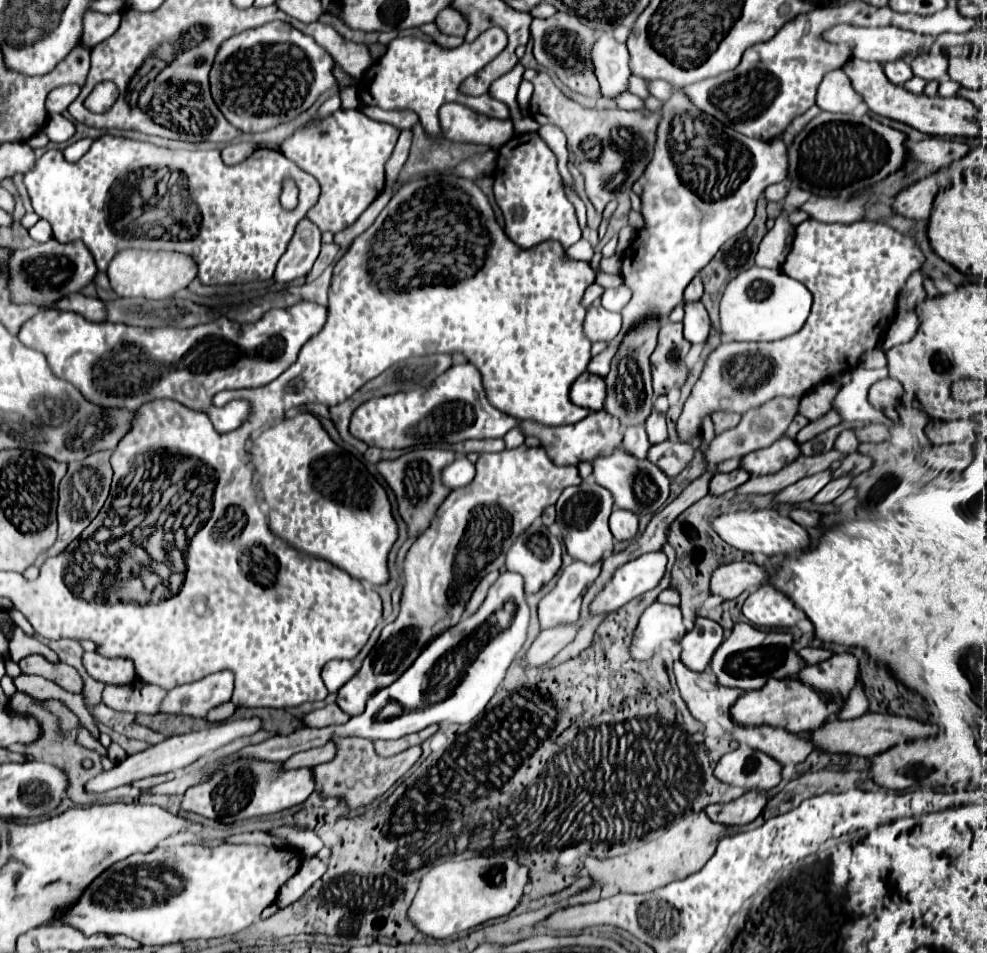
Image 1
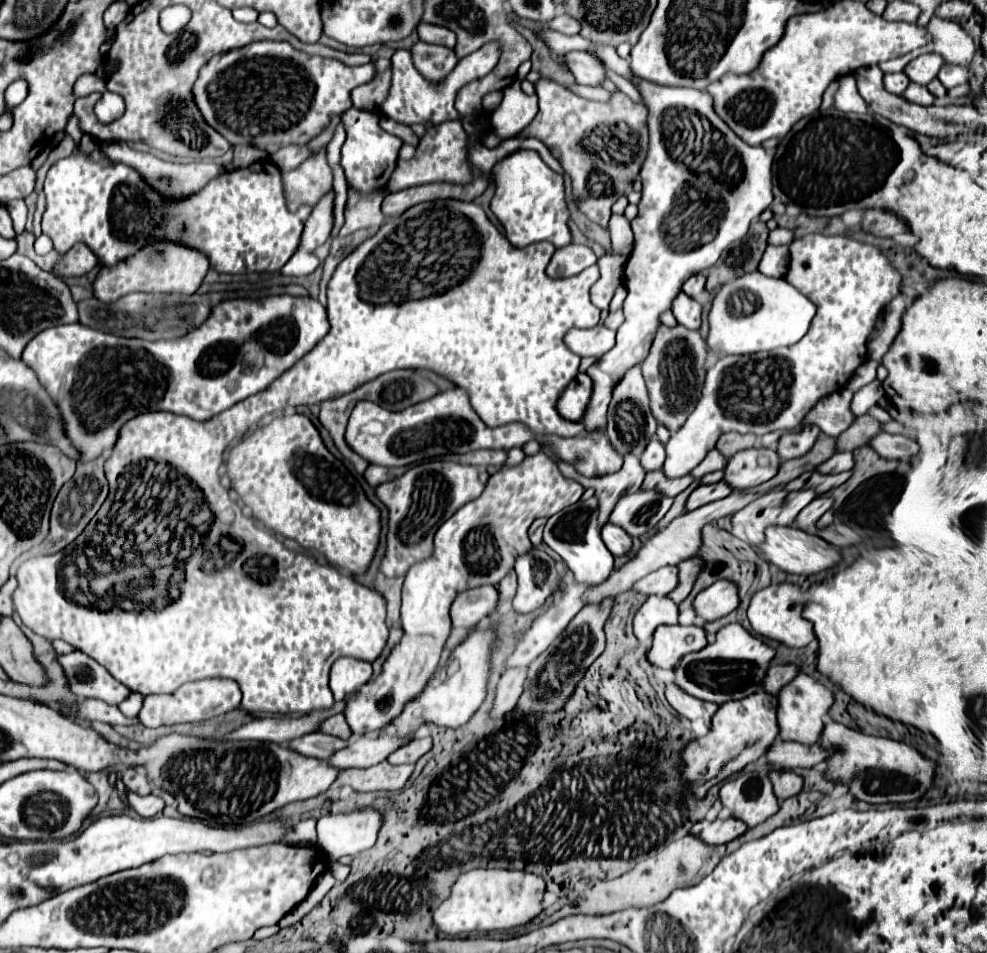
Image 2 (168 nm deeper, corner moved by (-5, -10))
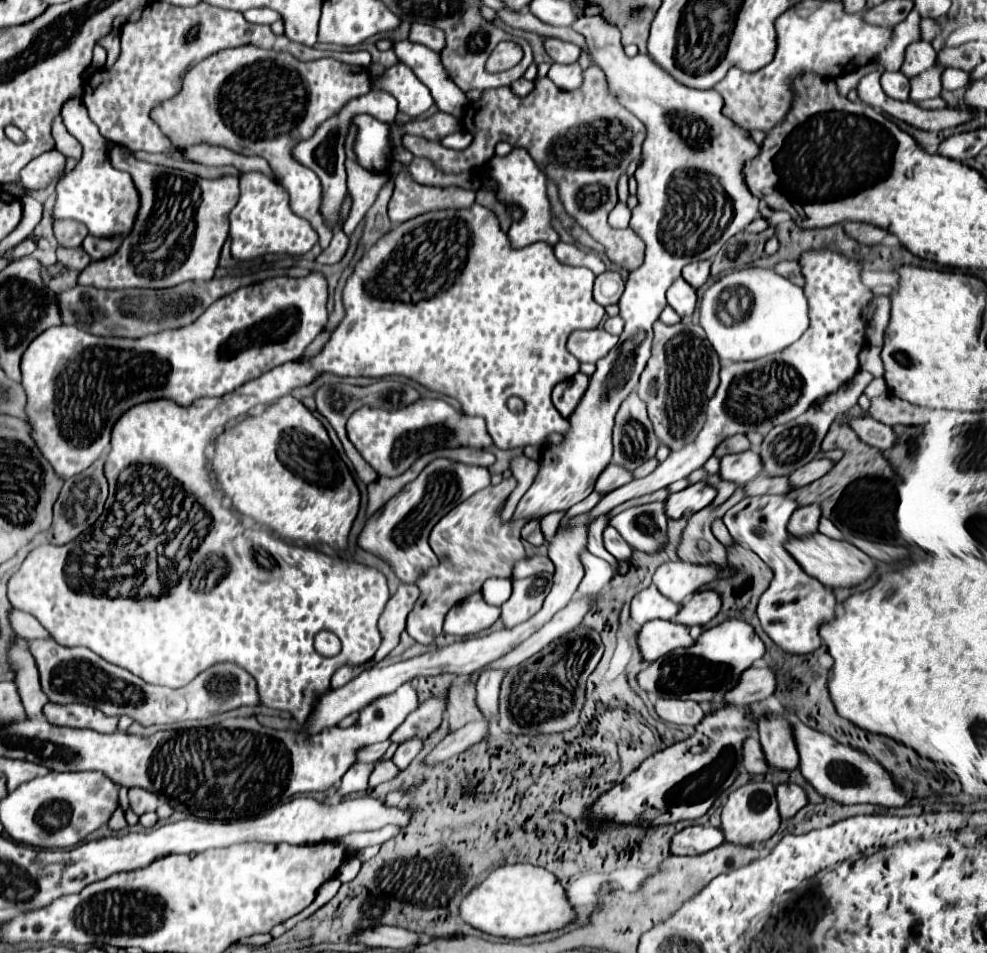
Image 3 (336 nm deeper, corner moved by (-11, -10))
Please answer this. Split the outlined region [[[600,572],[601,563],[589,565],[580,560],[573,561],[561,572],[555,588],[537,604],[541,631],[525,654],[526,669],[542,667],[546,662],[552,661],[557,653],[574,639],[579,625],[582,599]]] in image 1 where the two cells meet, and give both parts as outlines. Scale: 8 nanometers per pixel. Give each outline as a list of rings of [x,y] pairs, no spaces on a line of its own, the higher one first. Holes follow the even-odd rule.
[[[576,560],[569,564],[561,572],[555,588],[537,604],[540,630],[579,621],[582,599],[600,572],[601,563],[589,565]]]
[[[579,621],[539,632],[525,654],[526,669],[542,667],[552,661],[562,648],[576,636]]]

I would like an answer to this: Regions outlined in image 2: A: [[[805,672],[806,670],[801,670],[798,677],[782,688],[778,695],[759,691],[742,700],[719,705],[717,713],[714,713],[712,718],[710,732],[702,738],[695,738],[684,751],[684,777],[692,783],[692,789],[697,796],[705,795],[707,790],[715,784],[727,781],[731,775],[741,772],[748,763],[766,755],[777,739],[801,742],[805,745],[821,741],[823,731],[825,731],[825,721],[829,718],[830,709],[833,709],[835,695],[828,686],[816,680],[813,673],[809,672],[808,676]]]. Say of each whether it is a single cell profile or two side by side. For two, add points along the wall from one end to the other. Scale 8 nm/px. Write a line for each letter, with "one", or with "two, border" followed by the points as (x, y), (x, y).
A: two, border (777, 695), (776, 718), (780, 728), (779, 738)

